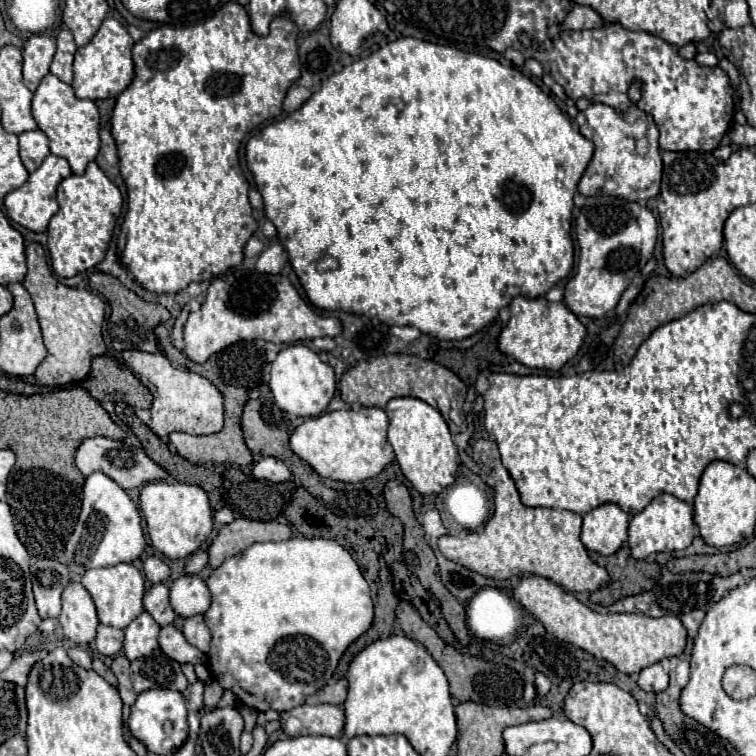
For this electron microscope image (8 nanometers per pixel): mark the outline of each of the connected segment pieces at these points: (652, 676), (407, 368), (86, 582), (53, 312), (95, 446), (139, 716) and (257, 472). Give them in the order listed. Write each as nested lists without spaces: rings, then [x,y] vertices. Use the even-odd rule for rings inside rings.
[[[654,663],[646,669],[640,671],[640,679],[638,679],[638,685],[644,689],[644,691],[652,691],[652,693],[660,693],[668,687],[668,673],[662,669],[660,663]]]
[[[382,355],[372,357],[368,361],[360,361],[356,367],[348,369],[340,379],[340,395],[346,403],[360,403],[364,407],[386,407],[386,403],[394,397],[418,397],[428,405],[436,407],[446,419],[450,433],[462,433],[466,429],[462,405],[466,401],[466,383],[458,379],[450,369],[438,365],[436,361],[424,361],[416,355]],[[450,407],[458,409],[462,423],[454,423],[450,417]]]
[[[120,563],[114,567],[102,567],[102,569],[88,569],[82,577],[82,585],[92,595],[94,605],[98,609],[98,619],[102,625],[126,629],[144,611],[142,607],[144,575],[130,563]]]
[[[30,243],[26,247],[26,261],[28,273],[24,279],[24,289],[32,295],[36,305],[44,345],[48,349],[48,357],[38,365],[34,377],[38,385],[50,387],[64,387],[68,383],[82,381],[90,375],[90,363],[96,356],[106,353],[106,345],[102,339],[100,325],[104,323],[104,301],[100,295],[92,291],[80,291],[76,287],[66,287],[50,275],[50,267],[46,261],[46,253],[40,243]]]
[[[92,437],[92,439],[86,439],[78,447],[76,467],[82,471],[84,477],[88,477],[94,471],[102,471],[104,475],[108,475],[110,479],[114,479],[124,489],[142,487],[142,485],[146,485],[150,481],[164,481],[168,477],[168,473],[158,463],[154,463],[144,453],[144,449],[132,447],[132,445],[126,445],[124,441],[114,441],[114,439],[108,439],[108,437]]]
[[[148,689],[140,693],[136,703],[132,705],[130,715],[130,731],[136,739],[140,739],[148,751],[156,755],[166,755],[182,747],[188,737],[188,721],[186,721],[186,701],[180,691],[172,689]]]
[[[260,457],[252,467],[252,475],[256,479],[268,479],[274,483],[284,483],[292,479],[290,469],[280,459],[274,457]]]

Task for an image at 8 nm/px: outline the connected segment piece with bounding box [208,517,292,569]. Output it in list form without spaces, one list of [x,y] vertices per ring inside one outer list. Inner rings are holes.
[[[234,519],[224,525],[210,545],[210,567],[218,569],[222,561],[246,551],[252,543],[258,541],[286,541],[292,537],[292,529],[278,521],[252,521],[252,519]]]

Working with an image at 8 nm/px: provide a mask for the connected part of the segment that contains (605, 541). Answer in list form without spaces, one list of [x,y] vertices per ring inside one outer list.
[[[604,503],[584,515],[582,543],[600,555],[612,555],[628,541],[630,517],[614,503]]]

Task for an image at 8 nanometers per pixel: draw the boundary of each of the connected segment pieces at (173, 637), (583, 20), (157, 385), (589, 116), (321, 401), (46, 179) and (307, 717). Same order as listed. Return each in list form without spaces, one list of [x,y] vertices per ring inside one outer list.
[[[168,625],[168,627],[162,627],[160,629],[160,649],[174,661],[178,661],[180,665],[184,663],[192,663],[192,665],[198,665],[198,663],[204,663],[206,655],[202,651],[198,651],[194,645],[190,645],[186,641],[186,637],[182,635],[182,631],[176,627],[176,625]]]
[[[574,5],[568,17],[559,25],[548,27],[547,34],[551,39],[557,39],[564,30],[582,31],[582,29],[600,29],[602,17],[592,7]]]
[[[124,351],[126,365],[134,375],[150,389],[152,401],[152,421],[150,429],[158,437],[166,437],[172,431],[182,431],[188,435],[214,435],[222,429],[224,423],[224,399],[222,393],[204,377],[192,371],[180,371],[170,365],[162,353],[144,353],[144,351]]]
[[[594,103],[586,111],[578,113],[576,123],[580,133],[594,143],[592,161],[578,183],[582,195],[614,195],[630,201],[646,201],[660,193],[662,157],[658,147],[658,129],[648,113],[638,107],[620,113],[608,105]]]
[[[296,343],[282,349],[276,361],[272,363],[270,391],[274,395],[276,405],[282,411],[298,417],[316,417],[326,411],[330,399],[336,393],[336,375],[334,369],[328,363],[324,363],[316,351]]]
[[[48,155],[48,157],[44,159],[44,163],[42,163],[34,173],[30,173],[28,181],[26,181],[22,187],[18,187],[18,189],[14,189],[12,193],[6,195],[4,205],[6,205],[8,217],[10,217],[14,223],[18,223],[18,225],[22,225],[22,227],[26,227],[26,229],[30,229],[30,231],[34,231],[34,233],[44,233],[44,231],[48,229],[50,219],[52,219],[52,217],[56,215],[56,211],[58,211],[56,189],[58,189],[60,181],[66,179],[66,177],[70,177],[70,175],[72,175],[72,169],[70,169],[70,165],[68,165],[66,159],[56,157],[56,155]]]
[[[300,705],[286,713],[282,713],[282,725],[288,717],[298,717],[302,727],[310,735],[328,735],[328,737],[342,737],[344,733],[344,709],[338,705]]]

